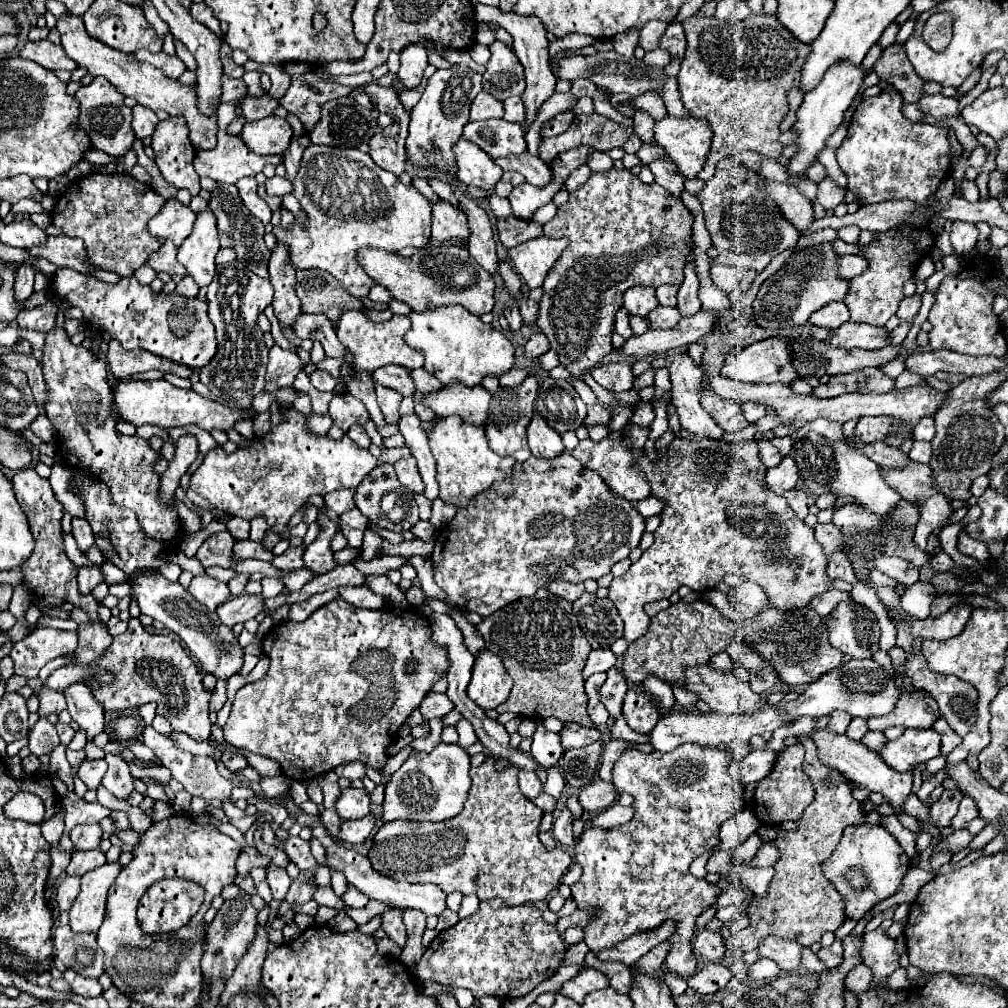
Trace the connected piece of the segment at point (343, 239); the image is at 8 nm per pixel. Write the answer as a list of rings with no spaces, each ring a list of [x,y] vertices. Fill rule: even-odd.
[[[311,144],[311,146],[303,152],[301,168],[299,168],[295,180],[293,180],[293,186],[295,186],[295,188],[293,188],[293,196],[301,202],[303,210],[305,210],[307,216],[309,216],[309,226],[303,228],[301,224],[295,222],[291,230],[273,228],[273,234],[277,236],[279,242],[287,242],[287,244],[291,246],[291,264],[293,264],[295,268],[321,268],[321,270],[327,270],[327,272],[331,272],[331,274],[343,284],[343,288],[347,288],[347,292],[349,292],[351,296],[355,296],[355,298],[367,296],[369,290],[371,290],[371,286],[375,284],[375,282],[371,282],[371,278],[367,278],[367,274],[363,274],[363,268],[355,262],[355,254],[357,254],[359,248],[363,248],[363,246],[375,246],[375,248],[383,248],[383,250],[389,250],[389,252],[399,252],[399,250],[405,248],[405,246],[421,248],[421,246],[425,246],[425,244],[429,242],[429,238],[431,238],[431,204],[429,204],[429,200],[423,198],[421,192],[419,192],[415,186],[405,186],[405,184],[399,182],[399,178],[397,178],[395,174],[391,174],[391,172],[379,168],[379,166],[371,160],[371,156],[369,156],[369,154],[363,154],[359,148],[337,148],[337,146],[315,146],[315,144]]]

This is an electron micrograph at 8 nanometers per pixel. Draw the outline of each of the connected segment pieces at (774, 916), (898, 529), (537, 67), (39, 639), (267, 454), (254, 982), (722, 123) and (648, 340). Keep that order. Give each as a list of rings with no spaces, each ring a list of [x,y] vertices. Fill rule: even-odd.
[[[803,738],[801,744],[805,748],[803,770],[815,784],[815,800],[805,808],[799,828],[781,832],[775,840],[781,856],[775,864],[771,890],[765,898],[755,898],[749,904],[747,914],[751,918],[751,926],[737,934],[743,944],[743,952],[757,950],[759,942],[767,936],[779,936],[795,940],[801,946],[811,946],[813,942],[819,942],[825,932],[835,932],[845,922],[843,898],[823,876],[821,864],[835,850],[845,826],[863,824],[865,814],[861,812],[859,802],[851,796],[851,786],[827,786],[823,782],[831,768],[819,762],[811,738]]]
[[[901,500],[899,506],[887,518],[879,518],[879,516],[871,514],[869,510],[865,510],[859,504],[843,504],[841,508],[833,510],[833,520],[831,522],[841,530],[845,550],[851,556],[861,558],[867,572],[871,572],[875,568],[875,560],[881,554],[885,554],[885,556],[899,556],[899,558],[911,560],[917,568],[927,564],[929,558],[931,558],[929,554],[923,554],[923,550],[919,550],[915,546],[915,542],[913,542],[915,524],[919,522],[919,508],[913,502]]]
[[[475,4],[475,18],[481,20],[489,20],[499,24],[501,28],[505,28],[511,36],[513,36],[513,52],[517,54],[517,58],[521,60],[523,68],[525,68],[525,80],[527,80],[527,88],[521,94],[521,100],[525,104],[525,122],[521,124],[523,130],[527,132],[529,126],[537,120],[537,112],[541,108],[541,104],[553,96],[555,92],[555,82],[557,78],[553,76],[553,72],[549,70],[549,42],[547,42],[547,32],[543,30],[543,26],[539,26],[539,22],[535,22],[535,18],[519,18],[515,12],[507,12],[503,14],[499,8],[495,6],[485,6],[485,4]]]
[[[37,628],[27,638],[17,642],[11,650],[15,662],[15,674],[25,678],[35,678],[37,672],[53,658],[71,654],[77,648],[77,634],[55,630],[55,628]]]
[[[281,406],[279,412],[283,416],[282,423],[271,426],[271,430],[261,438],[255,436],[251,446],[237,448],[233,454],[225,454],[221,446],[209,450],[201,468],[191,476],[191,490],[207,498],[225,514],[229,512],[231,516],[239,516],[243,520],[263,516],[271,528],[277,524],[285,526],[291,516],[301,508],[301,504],[313,494],[325,496],[331,490],[339,490],[339,486],[357,488],[359,482],[377,466],[377,458],[373,458],[369,450],[359,448],[347,434],[341,440],[331,440],[329,434],[315,436],[306,428],[306,416],[299,414],[293,406]]]
[[[263,924],[263,926],[257,926],[253,942],[249,944],[245,956],[239,960],[233,976],[227,980],[227,986],[220,996],[223,1005],[229,1004],[231,994],[235,994],[243,988],[245,990],[261,990],[259,980],[261,980],[261,966],[267,956],[267,946],[269,946],[269,938],[267,938],[267,930]]]
[[[751,14],[749,18],[735,22],[735,30],[729,30],[729,34],[733,32],[733,36],[729,36],[729,38],[721,34],[723,28],[721,28],[721,24],[717,24],[715,18],[691,16],[689,20],[683,22],[683,28],[687,34],[687,52],[681,62],[681,70],[677,74],[681,100],[683,100],[683,106],[687,108],[687,112],[691,116],[705,118],[711,124],[713,134],[715,134],[707,162],[705,162],[703,170],[697,174],[697,178],[703,182],[709,180],[715,172],[715,164],[721,158],[743,152],[743,150],[755,150],[771,160],[781,158],[785,146],[779,142],[779,134],[781,134],[779,124],[783,122],[783,118],[789,112],[787,92],[793,86],[795,88],[801,86],[801,66],[805,64],[811,48],[807,44],[799,42],[777,20],[775,14]]]
[[[699,310],[691,318],[681,318],[679,326],[669,330],[647,330],[641,336],[633,336],[623,344],[623,354],[627,356],[657,356],[663,352],[673,352],[679,348],[689,346],[691,342],[697,342],[701,336],[713,332],[717,324],[717,316],[709,314],[705,310]]]

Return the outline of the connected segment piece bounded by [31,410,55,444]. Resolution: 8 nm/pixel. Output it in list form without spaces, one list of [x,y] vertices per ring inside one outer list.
[[[41,410],[39,416],[35,418],[35,422],[31,422],[31,430],[33,430],[35,436],[43,438],[47,444],[51,444],[53,438],[55,438],[55,430],[53,430],[53,426],[51,426],[51,422],[49,422],[49,418],[45,416],[43,410]]]

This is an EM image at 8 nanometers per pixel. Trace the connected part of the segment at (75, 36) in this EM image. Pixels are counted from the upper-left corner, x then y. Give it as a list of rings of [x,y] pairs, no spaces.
[[[65,14],[57,20],[57,30],[61,34],[61,44],[67,52],[67,56],[71,60],[77,62],[79,68],[87,68],[89,74],[93,76],[103,76],[109,82],[113,82],[113,86],[125,94],[125,96],[133,96],[139,104],[151,108],[151,110],[165,110],[169,116],[183,116],[187,126],[189,126],[189,140],[193,144],[195,150],[207,150],[207,148],[215,148],[217,144],[217,116],[207,116],[201,114],[197,108],[197,88],[195,86],[187,86],[181,84],[179,80],[171,80],[167,78],[161,70],[157,70],[151,64],[139,62],[133,54],[125,54],[119,50],[113,50],[109,46],[105,46],[103,42],[97,42],[95,38],[91,38],[83,26],[83,18],[81,16],[71,16]]]

